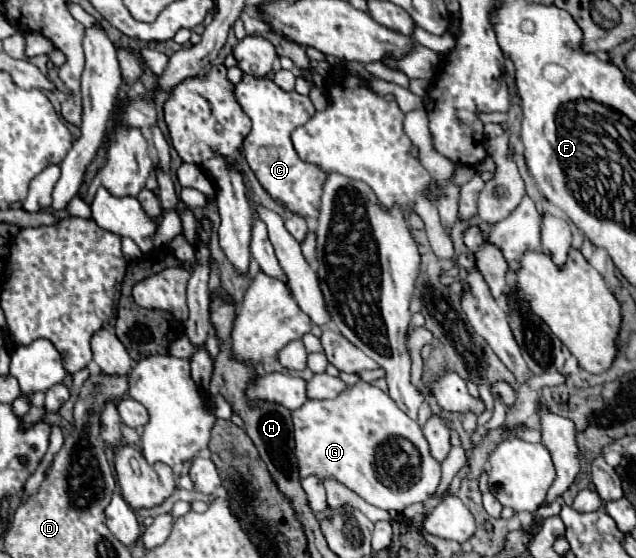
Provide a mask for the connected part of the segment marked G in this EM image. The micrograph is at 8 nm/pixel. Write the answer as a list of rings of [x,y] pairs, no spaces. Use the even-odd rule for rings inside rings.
[[[358,381],[354,385],[346,385],[346,389],[334,399],[306,401],[300,409],[292,411],[292,421],[300,477],[308,477],[312,473],[318,477],[334,477],[358,493],[366,503],[380,509],[406,509],[412,503],[424,501],[436,491],[440,481],[440,463],[430,457],[422,429],[416,421],[406,417],[406,413],[402,413],[394,401],[390,401],[390,395],[380,391],[376,385]],[[414,473],[420,473],[418,477],[424,483],[414,485]]]

